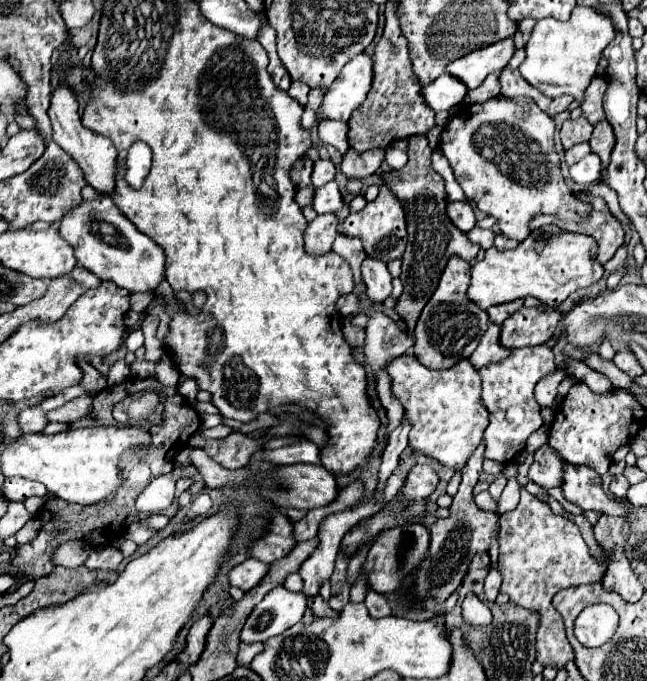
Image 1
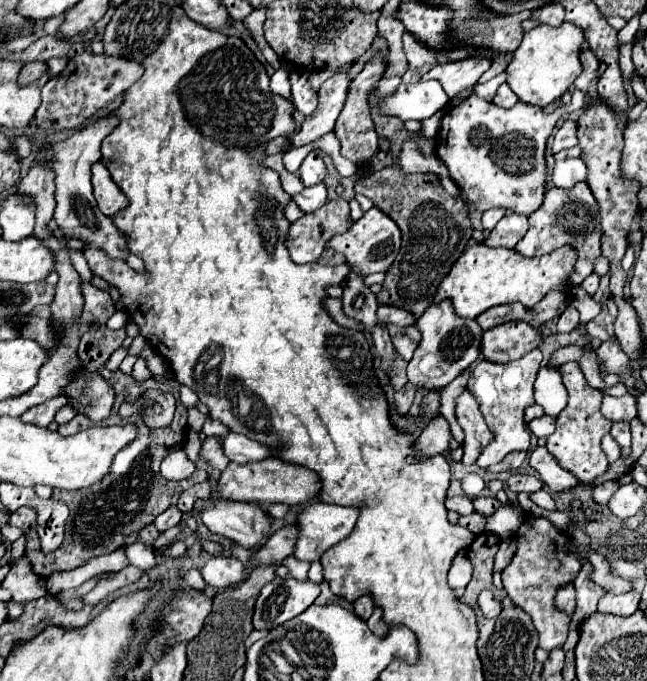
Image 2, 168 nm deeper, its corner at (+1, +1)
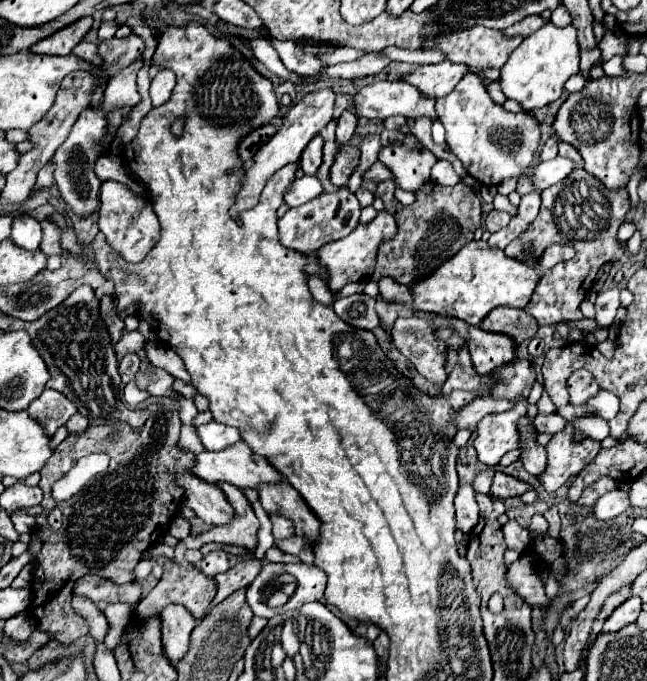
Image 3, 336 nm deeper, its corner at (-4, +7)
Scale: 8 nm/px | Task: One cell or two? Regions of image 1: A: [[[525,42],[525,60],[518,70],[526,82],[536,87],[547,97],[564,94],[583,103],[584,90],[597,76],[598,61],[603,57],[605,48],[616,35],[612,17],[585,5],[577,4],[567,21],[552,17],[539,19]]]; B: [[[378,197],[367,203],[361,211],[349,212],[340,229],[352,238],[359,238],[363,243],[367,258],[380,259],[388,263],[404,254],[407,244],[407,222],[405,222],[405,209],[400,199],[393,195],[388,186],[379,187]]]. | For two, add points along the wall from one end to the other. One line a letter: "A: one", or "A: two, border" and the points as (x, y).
A: one
B: one

